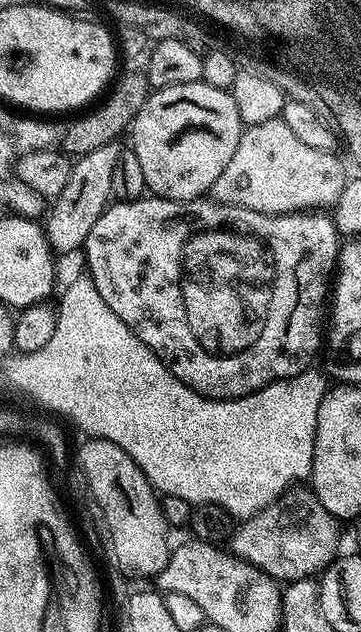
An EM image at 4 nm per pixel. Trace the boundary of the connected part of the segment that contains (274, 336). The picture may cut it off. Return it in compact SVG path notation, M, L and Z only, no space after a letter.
M145 194L141 196L139 200L116 200L115 202L109 203L107 210L102 214L102 218L98 218L98 222L94 222L94 227L90 229L90 234L84 243L82 255L84 255L85 262L88 263L88 268L86 268L87 275L92 277L94 286L98 286L98 294L102 294L102 299L105 300L106 306L110 306L110 310L114 310L114 314L118 314L118 318L122 318L122 322L126 322L126 326L130 326L130 330L134 330L134 334L138 338L142 338L142 342L146 342L146 346L150 346L150 350L154 350L160 355L160 359L163 360L168 369L170 369L183 384L190 386L195 392L201 392L203 396L209 396L211 400L235 400L238 396L249 396L251 392L257 392L258 389L264 388L267 384L272 384L276 380L285 380L294 374L306 371L313 363L312 359L315 358L316 351L319 350L320 344L322 348L322 337L326 332L326 301L330 296L330 281L337 271L338 253L342 247L341 241L336 241L336 239L338 239L338 233L335 219L333 219L331 215L323 216L324 212L320 210L304 210L299 214L267 216L265 212L250 210L249 208L243 208L237 204L222 204L215 198L197 198L187 201L186 208L192 211L188 216L188 221L168 220L168 212L176 212L179 208L182 208L181 201L179 200L163 200L160 196Z

